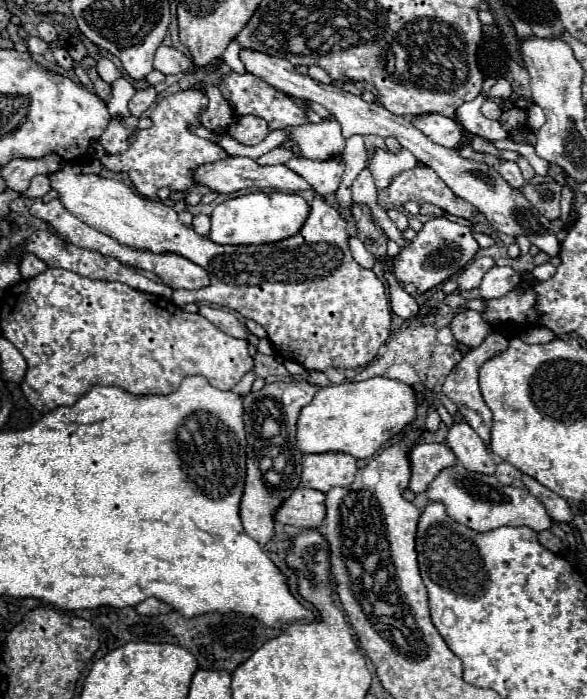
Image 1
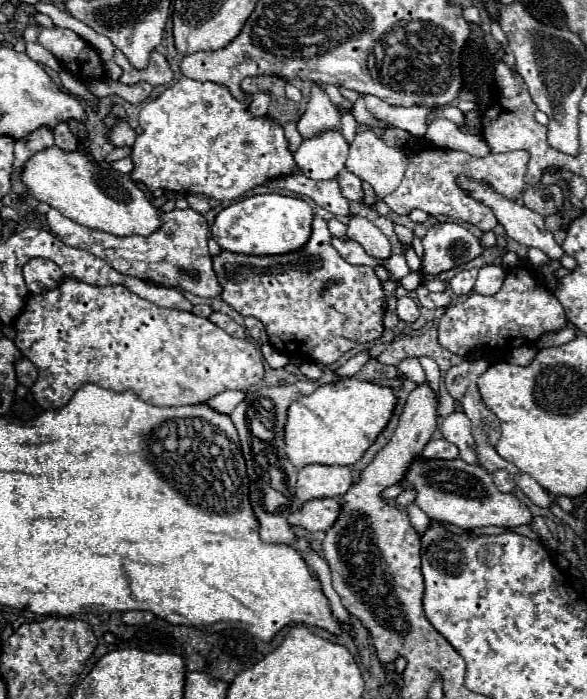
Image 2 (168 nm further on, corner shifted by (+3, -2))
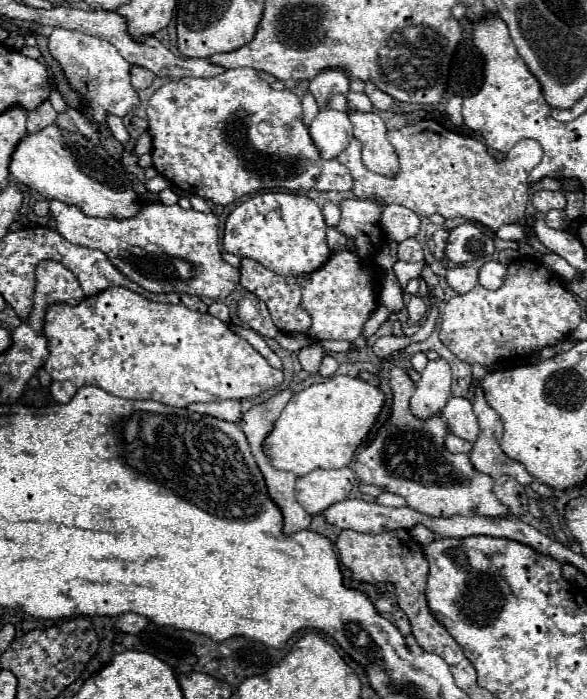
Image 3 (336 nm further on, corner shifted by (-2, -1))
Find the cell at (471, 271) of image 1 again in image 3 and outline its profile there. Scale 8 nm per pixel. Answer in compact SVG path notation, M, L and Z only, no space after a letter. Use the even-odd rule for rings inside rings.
M451 267L447 269L447 283L455 293L467 293L477 285L477 269L473 267Z

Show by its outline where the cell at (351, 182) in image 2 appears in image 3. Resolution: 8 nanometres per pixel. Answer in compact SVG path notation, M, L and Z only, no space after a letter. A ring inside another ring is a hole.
M227 69L221 75L215 75L211 79L195 79L195 77L183 77L171 83L165 83L161 89L157 89L147 105L147 121L149 121L149 133L153 137L153 167L165 177L169 179L173 185L177 185L179 189L199 195L203 199L211 199L211 203L215 205L229 205L237 199L241 199L243 195L261 191L261 189L289 189L289 191L309 191L309 189L317 189L317 191L349 191L353 187L353 179L347 171L347 167L343 167L337 159L321 159L319 149L315 147L307 125L301 119L303 109L301 109L301 101L295 93L283 89L283 91L275 91L269 87L267 81L263 81L259 77L259 73L255 69Z

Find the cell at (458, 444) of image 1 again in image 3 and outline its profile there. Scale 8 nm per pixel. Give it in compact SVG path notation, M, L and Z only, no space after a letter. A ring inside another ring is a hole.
M449 397L441 415L449 423L449 429L453 435L457 435L469 443L475 443L475 439L479 435L479 425L477 425L477 417L473 413L473 405L467 397Z

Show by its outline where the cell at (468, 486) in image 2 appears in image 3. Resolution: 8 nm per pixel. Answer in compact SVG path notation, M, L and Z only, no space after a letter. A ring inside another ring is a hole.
M391 365L389 385L393 391L391 415L375 433L375 439L357 453L353 465L357 477L365 483L383 487L389 493L401 495L411 509L431 517L507 515L507 507L501 505L493 493L493 479L485 473L475 471L469 455L453 455L441 445L441 437L445 437L443 433L447 433L447 423L441 419L441 415L419 419L411 413L409 399L417 385L407 375L407 371Z

